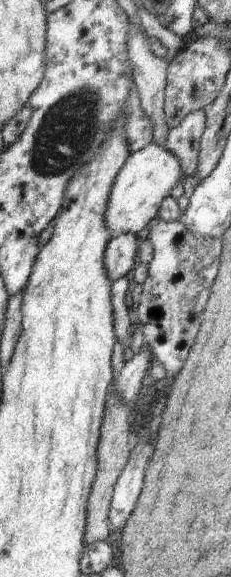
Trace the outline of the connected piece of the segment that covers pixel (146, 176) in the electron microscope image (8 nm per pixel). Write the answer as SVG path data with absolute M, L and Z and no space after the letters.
M151 142L145 149L131 153L113 180L104 213L105 225L112 237L143 231L158 214L163 199L175 186L183 185L183 181L179 160L164 146Z

